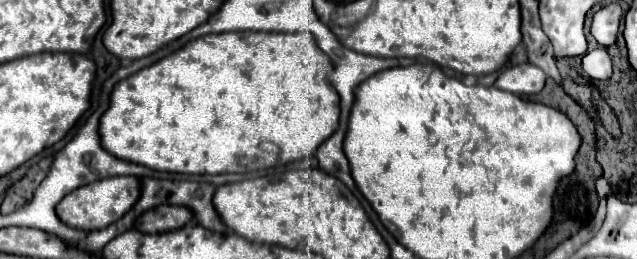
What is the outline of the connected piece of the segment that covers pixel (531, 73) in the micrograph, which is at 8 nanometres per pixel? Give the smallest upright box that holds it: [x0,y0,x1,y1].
[494,62,546,96]

